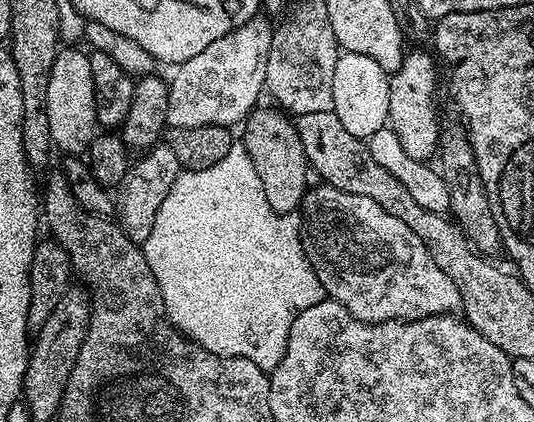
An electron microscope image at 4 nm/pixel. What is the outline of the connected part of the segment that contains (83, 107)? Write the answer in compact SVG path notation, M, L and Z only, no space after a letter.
M60 48L52 63L47 83L48 133L54 146L62 154L77 157L84 154L93 136L97 133L97 118L94 103L94 75L86 52Z

